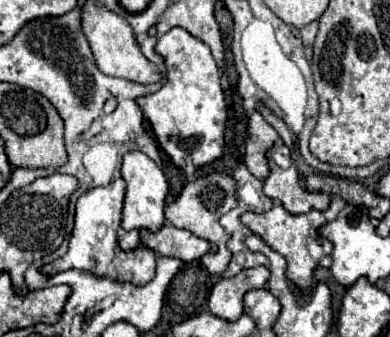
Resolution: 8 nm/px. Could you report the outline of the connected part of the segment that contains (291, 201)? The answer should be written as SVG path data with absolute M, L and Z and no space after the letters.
M270 159L270 177L264 181L264 195L272 201L282 203L282 207L288 213L308 213L312 209L326 211L330 205L330 199L326 193L308 193L298 183L298 171L296 167L280 169Z

